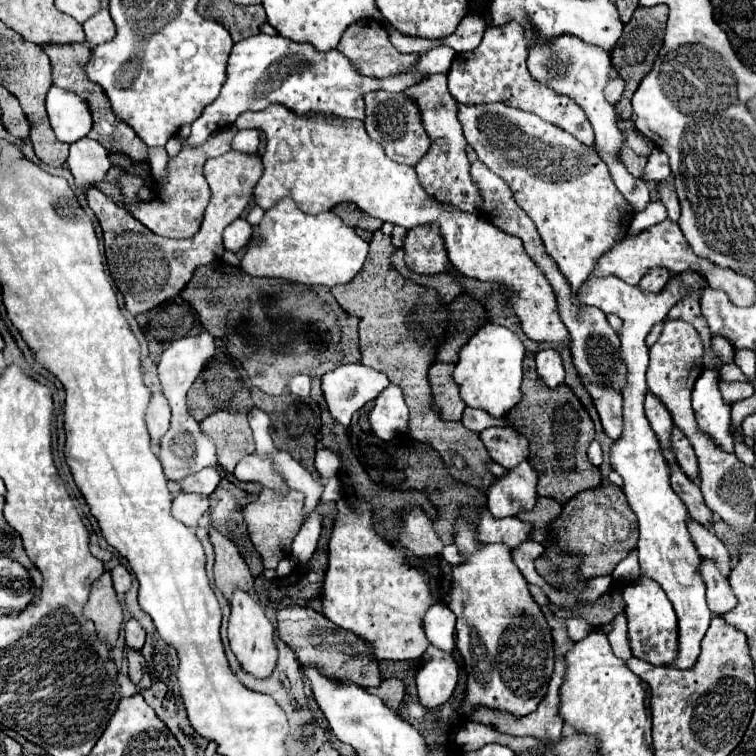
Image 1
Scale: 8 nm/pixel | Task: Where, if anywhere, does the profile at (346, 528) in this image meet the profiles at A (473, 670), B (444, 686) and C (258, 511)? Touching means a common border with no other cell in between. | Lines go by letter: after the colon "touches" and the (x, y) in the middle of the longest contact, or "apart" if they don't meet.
A: touches (422, 626)
B: touches (424, 652)
C: apart

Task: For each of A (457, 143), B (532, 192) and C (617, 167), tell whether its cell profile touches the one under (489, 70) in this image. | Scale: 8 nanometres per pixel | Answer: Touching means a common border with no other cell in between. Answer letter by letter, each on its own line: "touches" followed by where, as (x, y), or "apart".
A: touches (449, 91)
B: touches (531, 113)
C: touches (552, 89)

